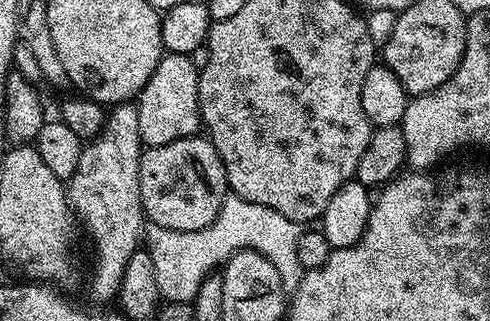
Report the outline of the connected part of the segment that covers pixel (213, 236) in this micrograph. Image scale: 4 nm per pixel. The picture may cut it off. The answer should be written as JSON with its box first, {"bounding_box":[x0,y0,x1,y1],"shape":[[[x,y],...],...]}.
{"bounding_box":[146,196,306,302],"shape":[[[235,196],[225,198],[220,215],[206,228],[198,228],[198,232],[174,232],[170,228],[149,225],[146,230],[146,249],[150,252],[150,260],[154,260],[154,280],[158,284],[161,299],[170,302],[191,302],[198,288],[202,288],[202,280],[206,280],[208,274],[219,271],[224,263],[240,250],[253,250],[266,256],[266,260],[270,260],[270,264],[278,268],[278,276],[285,291],[294,292],[306,273],[306,266],[300,263],[300,230],[301,223],[286,220],[282,212],[274,212],[274,208],[266,208],[262,204],[254,204],[250,200],[242,200]]]}

